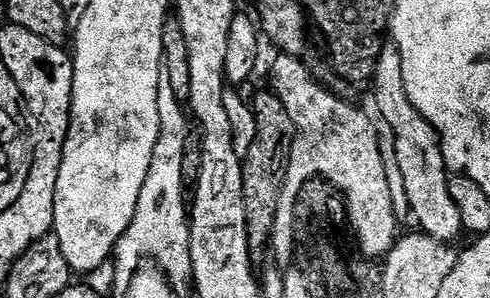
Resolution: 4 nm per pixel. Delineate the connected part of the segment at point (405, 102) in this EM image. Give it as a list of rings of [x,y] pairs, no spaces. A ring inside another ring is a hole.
[[[388,44],[385,45],[384,51],[380,53],[380,59],[378,60],[378,64],[376,65],[376,76],[372,79],[370,83],[371,89],[374,88],[374,96],[378,100],[378,108],[382,112],[382,116],[386,116],[386,121],[390,123],[390,128],[394,128],[394,140],[398,144],[398,164],[402,171],[402,177],[404,183],[406,184],[406,196],[410,199],[410,208],[412,209],[412,218],[414,222],[417,222],[419,229],[423,231],[425,234],[429,234],[431,238],[434,240],[438,240],[439,242],[447,242],[449,244],[455,243],[455,238],[462,234],[464,230],[464,226],[462,224],[462,216],[459,215],[459,208],[457,204],[454,204],[454,199],[450,196],[450,171],[448,165],[444,163],[444,157],[442,156],[442,148],[440,147],[440,137],[436,135],[436,129],[429,124],[426,120],[426,116],[422,116],[418,112],[418,108],[414,108],[414,104],[410,104],[410,96],[406,96],[406,84],[402,80],[402,60],[400,59],[399,52],[396,51],[395,45]]]

